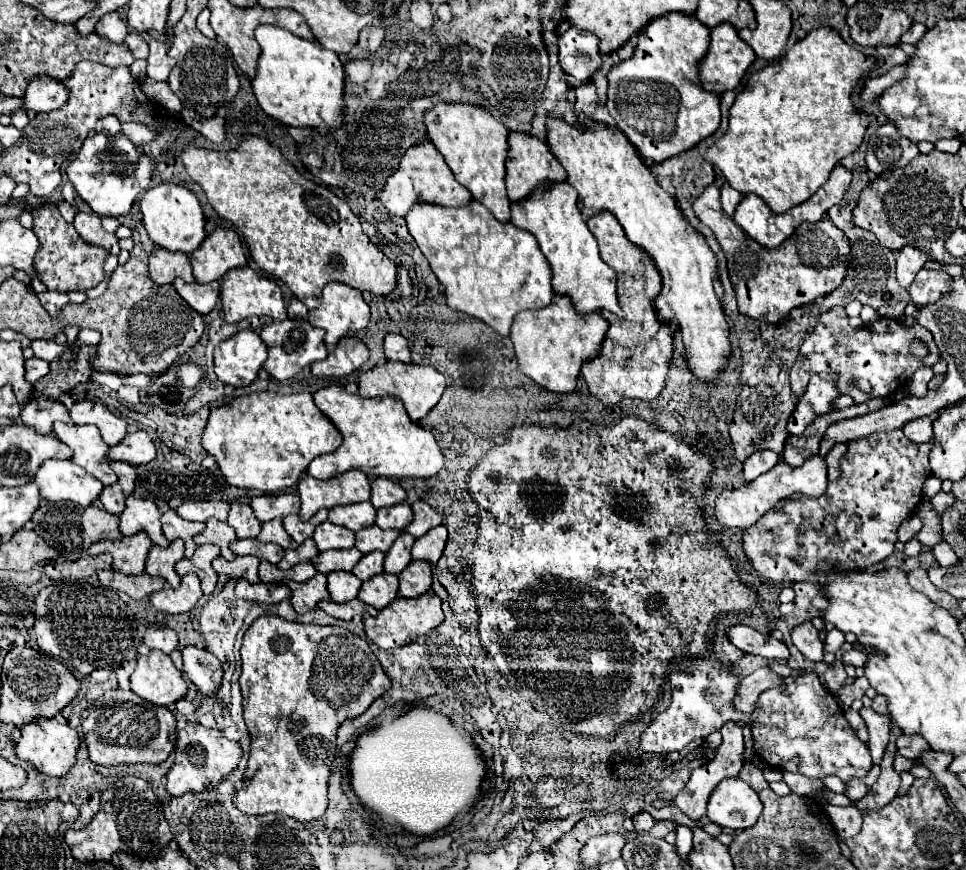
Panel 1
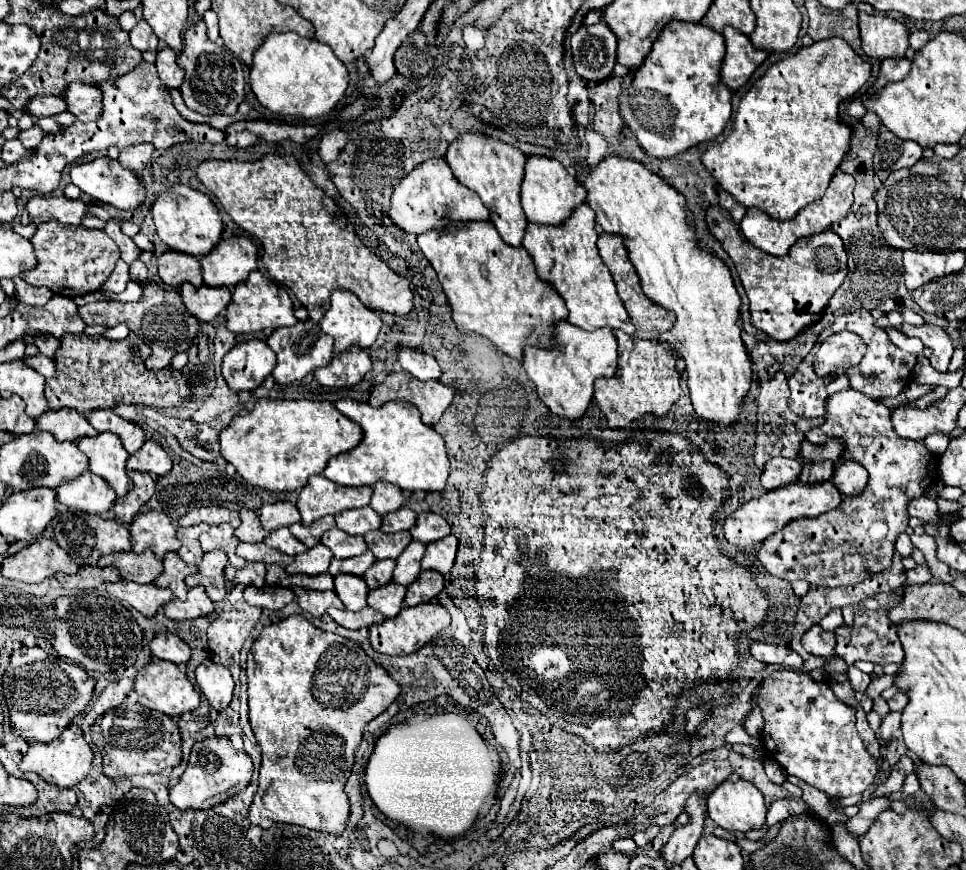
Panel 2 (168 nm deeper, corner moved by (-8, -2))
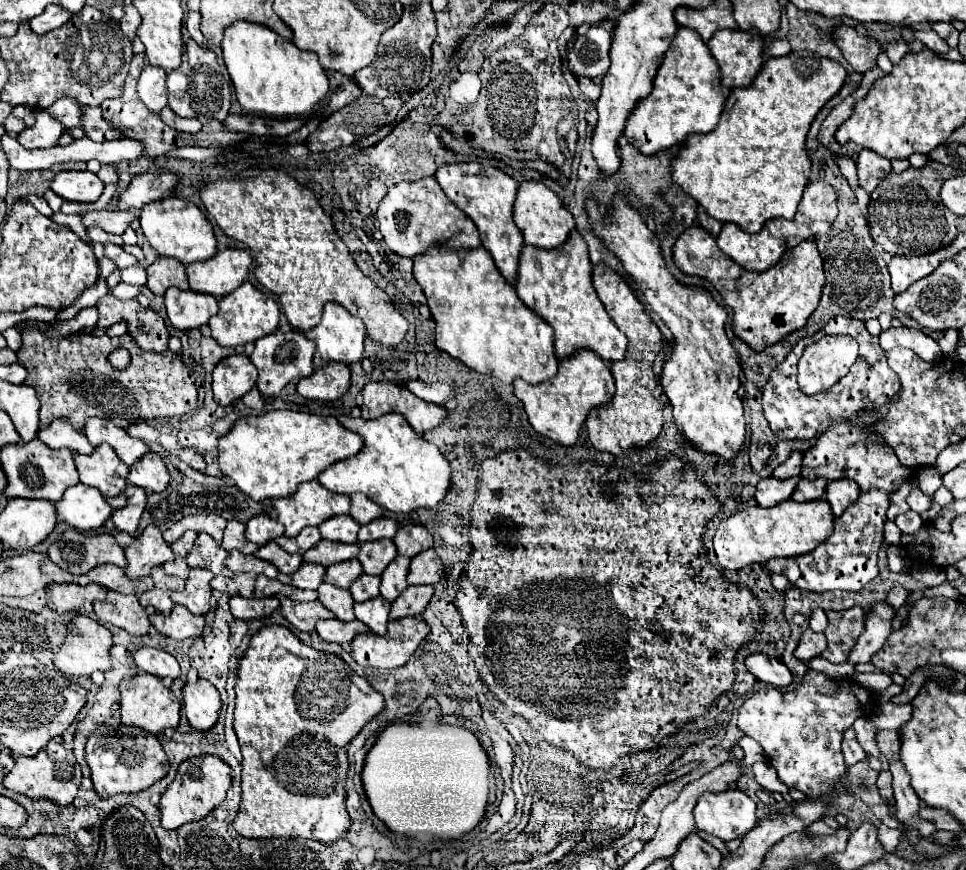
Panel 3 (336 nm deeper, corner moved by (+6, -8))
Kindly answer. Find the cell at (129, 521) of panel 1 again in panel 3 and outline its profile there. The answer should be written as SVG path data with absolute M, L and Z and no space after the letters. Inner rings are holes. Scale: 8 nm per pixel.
M150 524L126 548L126 560L128 560L128 566L124 572L130 580L136 580L142 576L150 576L150 570L154 566L162 566L164 562L174 560L174 554L170 546L164 542L162 532Z

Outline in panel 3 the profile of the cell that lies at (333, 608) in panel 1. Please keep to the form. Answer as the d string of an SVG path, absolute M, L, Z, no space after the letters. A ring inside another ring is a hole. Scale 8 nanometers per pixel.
M334 618L334 620L320 620L316 626L316 632L324 642L346 644L346 642L352 642L354 636L368 632L368 626L362 622L356 622L356 620L340 622Z

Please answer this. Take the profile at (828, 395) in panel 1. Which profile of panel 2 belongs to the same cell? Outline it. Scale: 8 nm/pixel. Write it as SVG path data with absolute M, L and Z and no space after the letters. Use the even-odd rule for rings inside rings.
M842 390L826 398L824 422L808 430L806 440L822 444L830 436L842 436L846 442L844 458L862 460L862 466L868 470L870 478L864 492L860 492L860 496L844 496L842 504L832 512L824 512L812 520L794 520L792 524L786 524L780 532L776 532L776 536L768 536L768 540L764 540L764 544L758 550L758 560L772 576L788 582L806 580L808 584L818 584L818 586L852 586L862 582L870 574L890 568L894 542L908 528L910 520L908 504L924 496L924 492L938 480L934 456L926 450L926 446L920 440L900 438L892 428L890 414L892 414L890 408L878 404L876 400L856 390Z

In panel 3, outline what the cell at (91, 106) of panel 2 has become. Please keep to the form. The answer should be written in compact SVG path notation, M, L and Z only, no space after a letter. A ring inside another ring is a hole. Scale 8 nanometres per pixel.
M82 106L82 128L86 130L86 136L92 138L94 142L122 138L122 134L118 134L118 130L114 130L114 126L110 126L102 118L102 110L100 108Z

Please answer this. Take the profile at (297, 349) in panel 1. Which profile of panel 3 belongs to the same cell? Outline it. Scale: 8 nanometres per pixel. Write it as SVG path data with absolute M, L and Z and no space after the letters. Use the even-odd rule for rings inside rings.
M288 332L288 334L270 334L254 342L254 352L250 356L252 364L258 368L258 390L262 396L274 396L278 394L286 384L300 380L304 376L310 376L314 366L312 366L312 356L314 356L314 342L308 340L302 332Z

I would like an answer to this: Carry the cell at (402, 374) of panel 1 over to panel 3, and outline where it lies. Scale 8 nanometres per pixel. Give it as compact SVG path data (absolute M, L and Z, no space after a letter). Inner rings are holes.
M368 382L362 390L362 396L362 418L372 420L390 412L398 412L418 434L436 428L448 416L444 406L424 402L406 386L398 386L392 382Z

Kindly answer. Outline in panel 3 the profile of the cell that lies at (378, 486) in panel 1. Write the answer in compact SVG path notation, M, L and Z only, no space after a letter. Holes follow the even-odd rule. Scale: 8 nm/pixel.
M352 494L350 496L350 516L358 522L358 524L368 524L370 520L376 520L384 514L384 510L380 506L376 506L374 502L370 502L370 498L366 498L364 494Z

